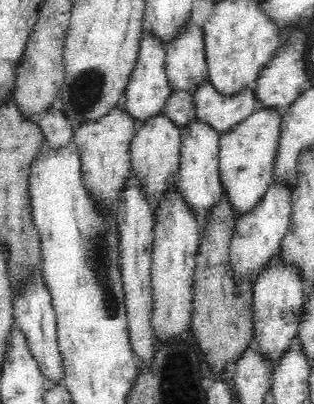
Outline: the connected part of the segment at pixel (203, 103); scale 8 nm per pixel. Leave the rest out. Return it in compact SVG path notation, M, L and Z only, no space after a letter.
M209 76L200 80L194 90L194 99L196 115L209 121L220 133L261 105L253 87L245 85L240 91L225 95L217 91Z

